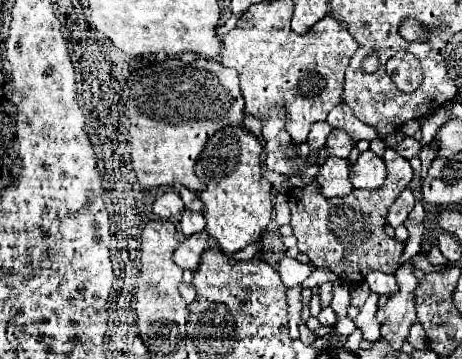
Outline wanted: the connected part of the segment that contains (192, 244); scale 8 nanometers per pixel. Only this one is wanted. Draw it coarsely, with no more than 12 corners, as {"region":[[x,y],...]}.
{"region":[[206,232],[192,234],[174,250],[174,262],[194,272],[206,246]]}

